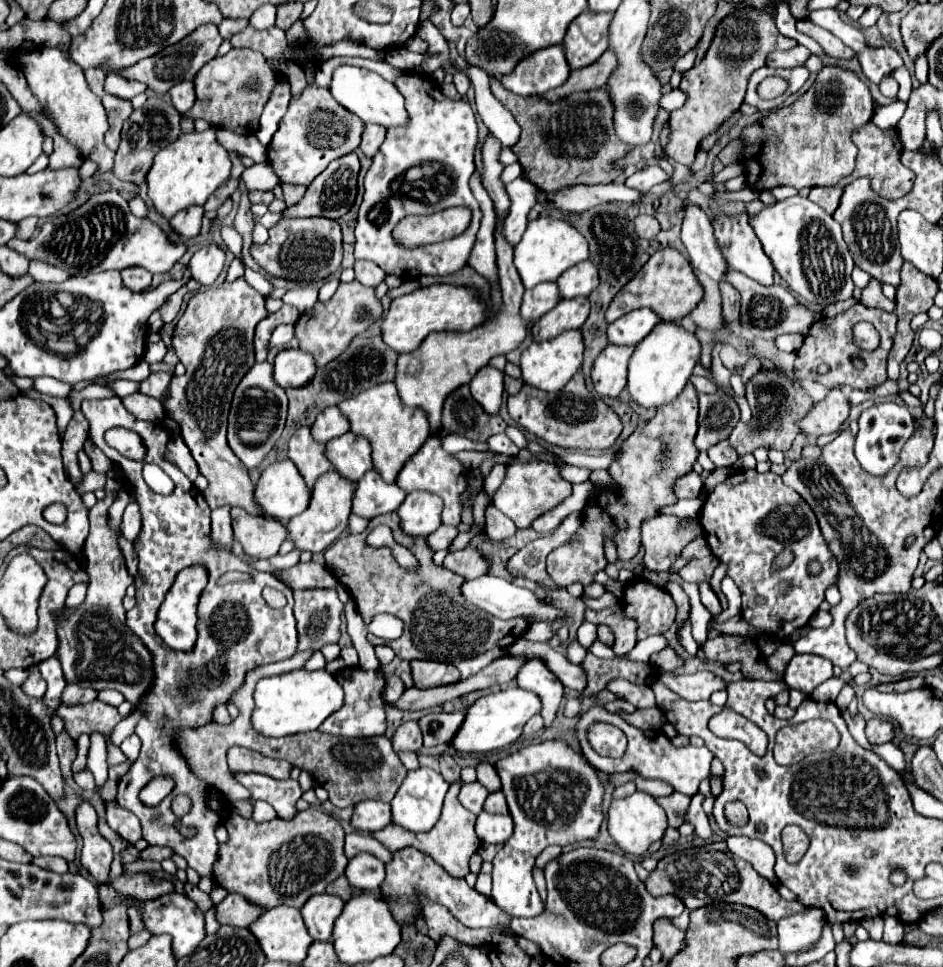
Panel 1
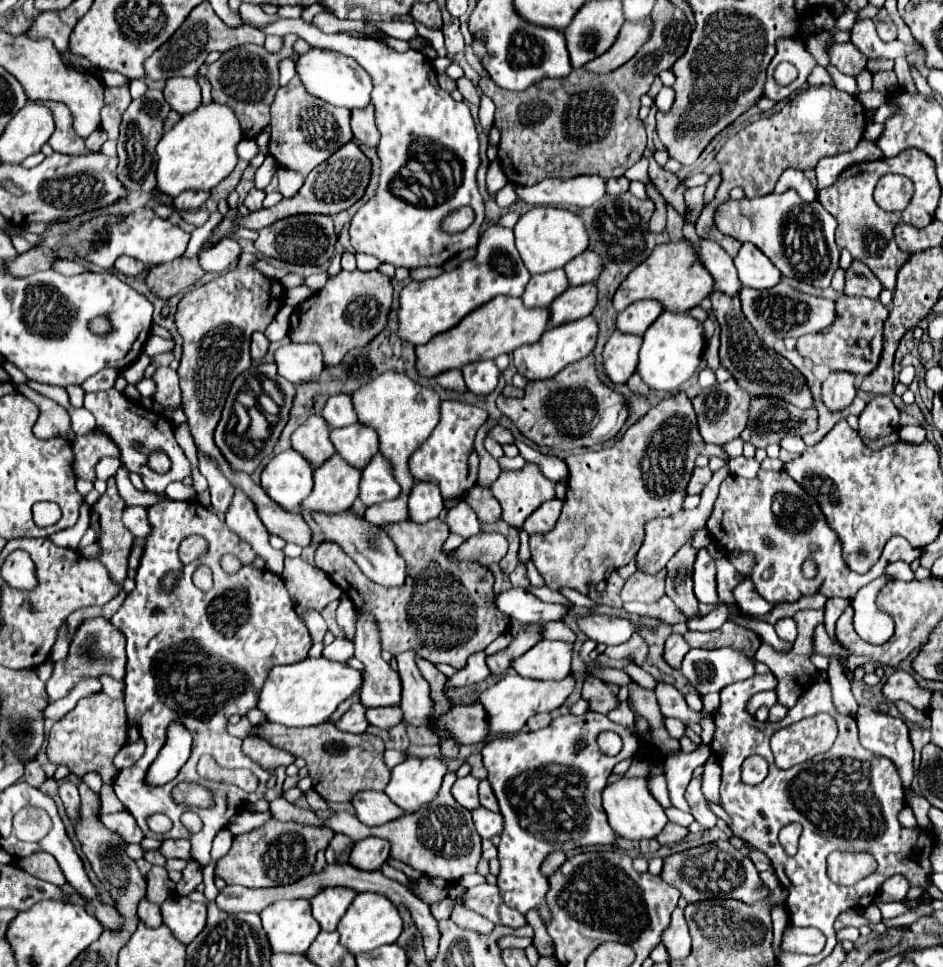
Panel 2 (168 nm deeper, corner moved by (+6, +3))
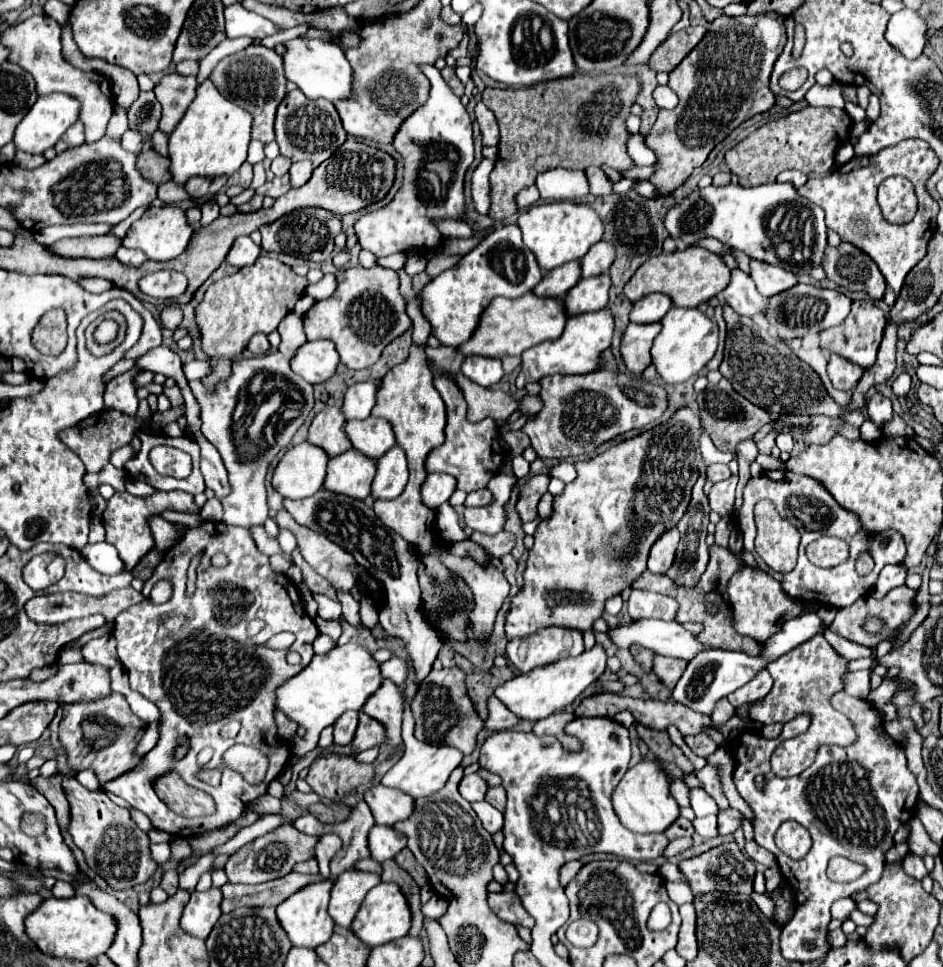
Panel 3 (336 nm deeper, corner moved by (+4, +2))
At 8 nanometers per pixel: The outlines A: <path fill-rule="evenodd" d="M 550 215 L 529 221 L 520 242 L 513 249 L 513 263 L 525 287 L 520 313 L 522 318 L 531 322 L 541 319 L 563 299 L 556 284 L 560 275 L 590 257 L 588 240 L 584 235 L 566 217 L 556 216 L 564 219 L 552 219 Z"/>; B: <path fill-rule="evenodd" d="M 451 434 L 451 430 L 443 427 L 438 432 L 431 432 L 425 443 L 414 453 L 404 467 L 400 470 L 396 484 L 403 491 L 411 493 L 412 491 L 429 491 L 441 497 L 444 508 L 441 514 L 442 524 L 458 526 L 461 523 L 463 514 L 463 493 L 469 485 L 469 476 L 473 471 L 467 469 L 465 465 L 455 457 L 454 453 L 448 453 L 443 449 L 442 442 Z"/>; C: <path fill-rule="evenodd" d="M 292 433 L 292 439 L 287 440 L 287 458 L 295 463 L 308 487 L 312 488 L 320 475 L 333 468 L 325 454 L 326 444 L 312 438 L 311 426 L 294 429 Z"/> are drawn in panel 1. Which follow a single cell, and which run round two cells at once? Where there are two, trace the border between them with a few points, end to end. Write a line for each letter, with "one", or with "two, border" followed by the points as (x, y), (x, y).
A: two, border (555, 282), (544, 281), (525, 289)
B: one
C: one

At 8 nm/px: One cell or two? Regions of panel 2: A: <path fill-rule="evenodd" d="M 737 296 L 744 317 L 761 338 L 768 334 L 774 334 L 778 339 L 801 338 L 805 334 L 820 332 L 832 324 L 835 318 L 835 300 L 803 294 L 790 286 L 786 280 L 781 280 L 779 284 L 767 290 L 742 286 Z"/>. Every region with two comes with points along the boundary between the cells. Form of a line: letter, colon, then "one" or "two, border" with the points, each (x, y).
A: one

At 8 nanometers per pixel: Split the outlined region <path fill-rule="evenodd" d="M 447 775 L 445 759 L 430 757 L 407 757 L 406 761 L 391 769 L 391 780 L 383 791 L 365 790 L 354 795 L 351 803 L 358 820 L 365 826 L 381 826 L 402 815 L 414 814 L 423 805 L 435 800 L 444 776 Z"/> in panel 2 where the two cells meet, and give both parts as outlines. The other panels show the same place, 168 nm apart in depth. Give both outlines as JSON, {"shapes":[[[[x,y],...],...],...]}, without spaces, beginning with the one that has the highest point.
{"shapes":[[[[407,757],[406,761],[391,769],[391,780],[383,790],[388,798],[403,810],[403,815],[414,814],[423,805],[435,800],[444,776],[447,775],[445,759],[430,757]]],[[[365,790],[358,792],[351,800],[358,820],[365,826],[381,826],[403,815],[403,810],[396,806],[384,791]]]]}

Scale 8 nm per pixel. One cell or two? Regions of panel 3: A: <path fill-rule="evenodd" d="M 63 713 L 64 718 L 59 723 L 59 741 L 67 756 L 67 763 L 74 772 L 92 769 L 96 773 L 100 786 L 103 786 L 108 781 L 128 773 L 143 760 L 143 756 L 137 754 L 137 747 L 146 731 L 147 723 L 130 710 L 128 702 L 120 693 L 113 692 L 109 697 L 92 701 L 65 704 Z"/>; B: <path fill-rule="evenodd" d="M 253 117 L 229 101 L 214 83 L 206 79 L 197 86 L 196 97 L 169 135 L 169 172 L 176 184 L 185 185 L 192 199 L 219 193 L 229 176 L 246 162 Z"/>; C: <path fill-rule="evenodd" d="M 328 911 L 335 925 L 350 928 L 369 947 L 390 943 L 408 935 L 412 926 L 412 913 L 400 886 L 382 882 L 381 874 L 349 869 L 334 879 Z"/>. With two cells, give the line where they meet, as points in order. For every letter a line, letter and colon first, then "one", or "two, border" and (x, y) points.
A: one
B: two, border (228, 176), (194, 175), (184, 184)
C: two, border (381, 882), (376, 884), (365, 895), (351, 921), (350, 927)

